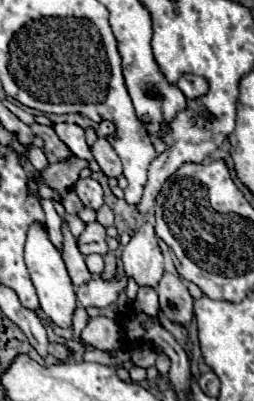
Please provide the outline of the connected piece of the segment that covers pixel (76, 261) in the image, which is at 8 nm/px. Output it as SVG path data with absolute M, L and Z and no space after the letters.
M64 223L62 225L62 233L64 233L64 247L62 247L62 257L64 257L64 263L66 263L66 269L70 273L70 279L74 283L74 287L80 287L82 283L88 283L92 279L86 263L84 263L84 257L82 253L78 251L78 245L76 245L76 237L70 233L68 225Z

